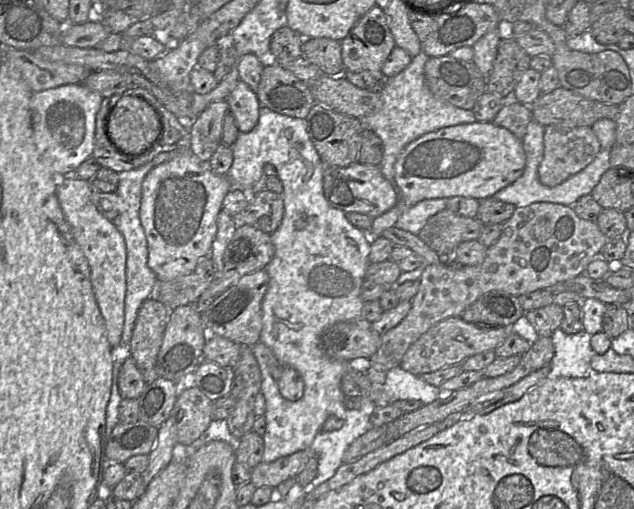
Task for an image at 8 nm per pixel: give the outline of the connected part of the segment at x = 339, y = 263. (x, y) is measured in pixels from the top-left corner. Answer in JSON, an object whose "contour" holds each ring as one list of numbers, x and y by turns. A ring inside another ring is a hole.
{"contour":[[261,107,257,125,249,132,239,132,236,141,231,145,231,149,233,152,233,163,229,172,226,174,230,181,231,188,239,189,249,193,253,186,264,176,263,167,265,164,272,164,275,167,277,171,277,177,281,180,283,185,283,192,281,196,284,203,284,215,280,226,270,234,271,241,274,246,274,255,271,261,264,268,268,274,269,282,262,301,262,329,260,332,259,341,271,349,274,356,283,367,291,367,299,373,304,383,304,393,303,396,297,401,288,401,284,399,279,393,277,381,271,377,269,372,264,372,264,377,262,378,262,371,260,370,260,392,263,394,265,399,264,418,266,421,266,430,262,437,264,442,262,462,270,463,281,457,286,457,298,451,309,449,316,434,321,430,321,426,328,417,337,416,340,419,346,419,347,408,344,405,346,395,341,390,341,381,343,376,351,371,352,368,350,367,349,362,334,359,326,354,322,345,322,337,329,328,337,323,361,322,361,313,365,302,361,299,360,293,362,284,365,281,366,270,370,264,368,257,370,253,371,240,369,239,369,235,366,232,354,227,348,221,346,213,340,209,333,208,327,202,323,192,323,176,326,166,321,160,318,152,309,138,307,132,307,122,305,119,282,115,266,107]]}

